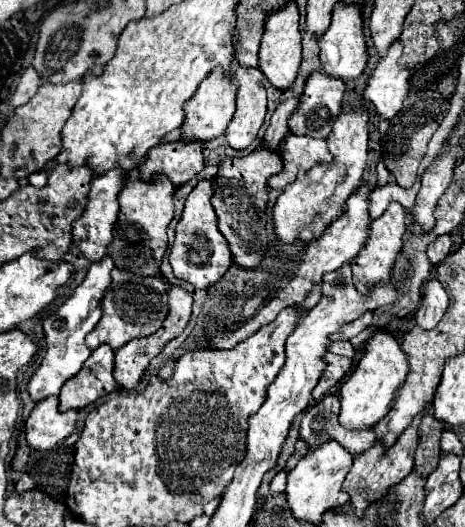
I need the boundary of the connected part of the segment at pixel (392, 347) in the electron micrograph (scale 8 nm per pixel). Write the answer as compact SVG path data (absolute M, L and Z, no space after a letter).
M386 330L376 332L364 346L362 358L358 360L354 372L346 378L346 382L340 388L340 424L348 430L374 428L394 406L398 388L404 384L406 374L408 362L396 338L390 336Z

